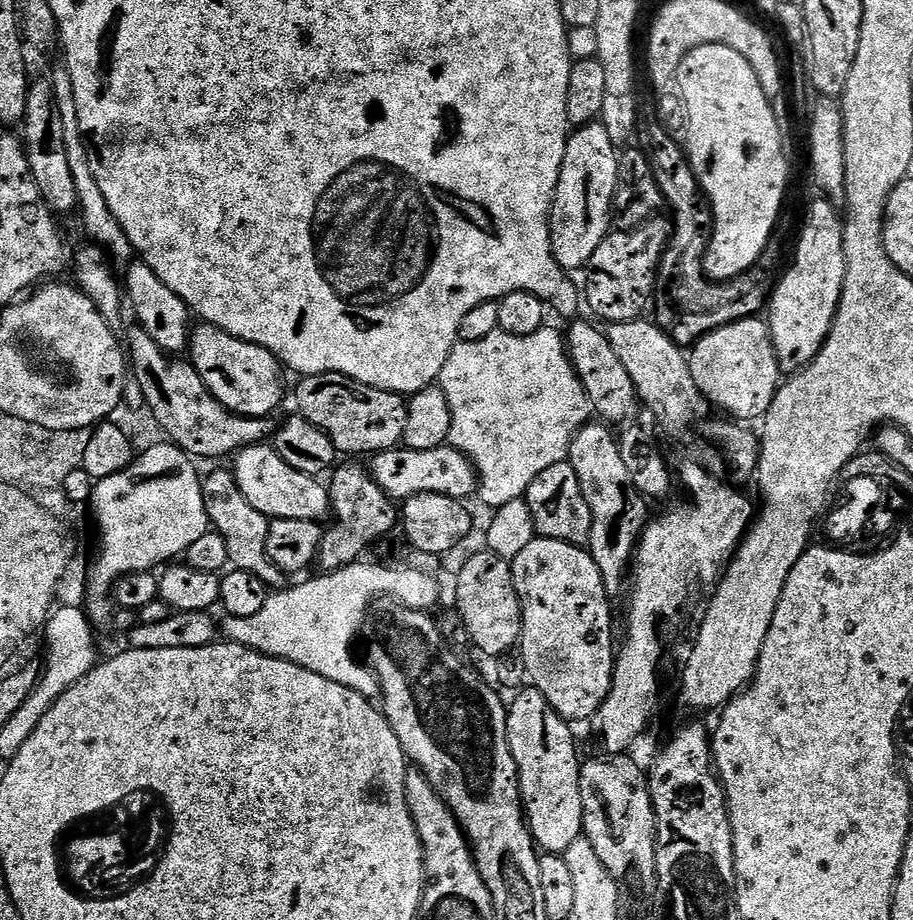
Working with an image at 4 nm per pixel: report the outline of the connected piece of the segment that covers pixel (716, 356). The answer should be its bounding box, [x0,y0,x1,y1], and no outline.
[688,318,782,422]

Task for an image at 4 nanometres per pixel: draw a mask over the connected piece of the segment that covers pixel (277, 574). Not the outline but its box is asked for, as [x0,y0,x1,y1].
[206,471,286,589]

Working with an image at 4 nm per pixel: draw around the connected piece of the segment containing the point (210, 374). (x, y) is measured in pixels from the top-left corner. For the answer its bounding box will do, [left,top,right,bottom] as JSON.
[190,322,286,417]

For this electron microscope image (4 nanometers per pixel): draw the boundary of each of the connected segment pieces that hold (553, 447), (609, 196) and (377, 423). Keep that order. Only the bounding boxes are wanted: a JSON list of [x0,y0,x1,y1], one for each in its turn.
[[438,326,594,510],[552,122,622,270],[296,374,409,458]]

